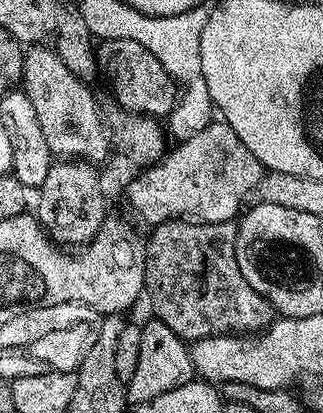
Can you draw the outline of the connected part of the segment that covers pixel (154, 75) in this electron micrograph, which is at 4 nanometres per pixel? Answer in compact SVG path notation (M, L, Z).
M104 39L95 47L95 61L98 74L107 78L107 83L111 86L112 93L115 94L112 95L114 102L126 111L152 117L166 117L175 108L177 84L171 76L165 73L161 63L149 53L149 49L145 49L145 45L137 45L137 41L132 39Z

